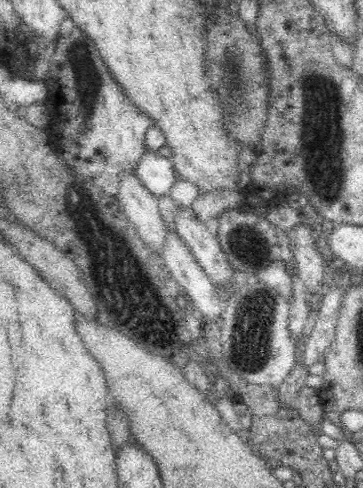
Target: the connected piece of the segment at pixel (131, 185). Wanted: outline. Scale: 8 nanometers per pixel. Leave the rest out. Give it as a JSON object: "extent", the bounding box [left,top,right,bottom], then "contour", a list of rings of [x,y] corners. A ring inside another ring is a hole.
{"extent":[116,171,166,256],"contour":[[[135,171],[126,173],[119,180],[116,199],[130,223],[136,227],[140,239],[161,256],[162,246],[166,242],[166,223],[158,213],[157,198],[144,187]]]}

